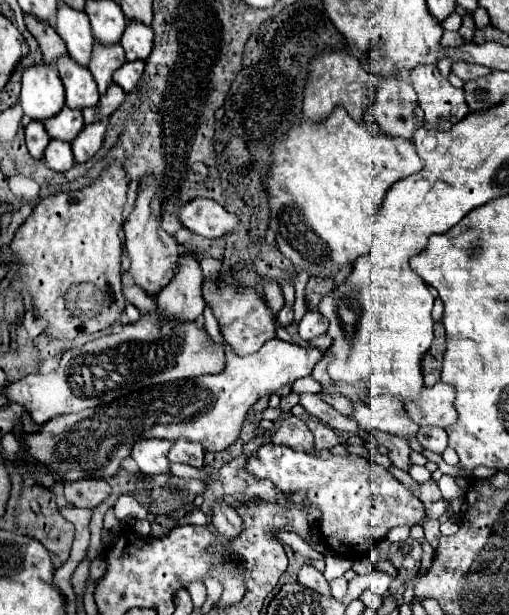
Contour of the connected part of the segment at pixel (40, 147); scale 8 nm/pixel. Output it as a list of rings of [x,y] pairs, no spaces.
[[[30,121],[26,125],[26,145],[32,157],[44,157],[44,147],[48,145],[48,133],[42,121]]]

